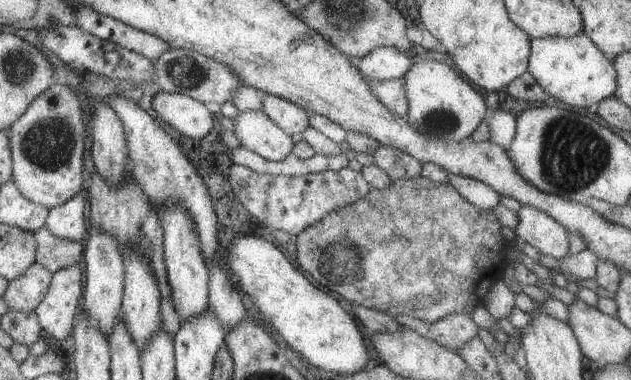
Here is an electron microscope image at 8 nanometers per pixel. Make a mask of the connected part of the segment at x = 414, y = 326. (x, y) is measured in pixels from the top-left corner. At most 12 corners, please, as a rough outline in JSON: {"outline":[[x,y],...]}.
{"outline":[[400,314],[399,324],[452,351],[478,338],[468,315],[433,323]]}

